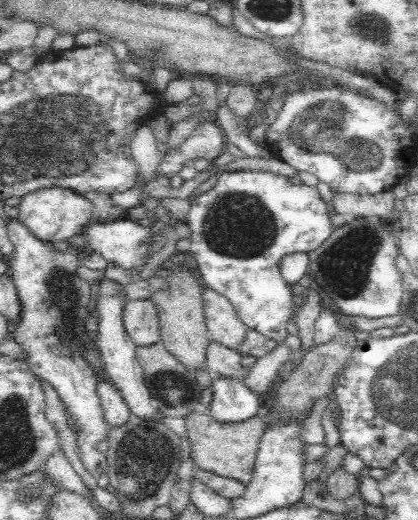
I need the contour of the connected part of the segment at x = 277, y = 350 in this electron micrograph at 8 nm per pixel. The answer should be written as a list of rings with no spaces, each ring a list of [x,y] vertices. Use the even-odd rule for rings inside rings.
[[[284,340],[278,341],[270,353],[259,357],[255,364],[249,368],[247,376],[242,379],[246,387],[249,387],[256,396],[266,396],[276,380],[278,367],[289,361],[290,353],[290,346]]]

